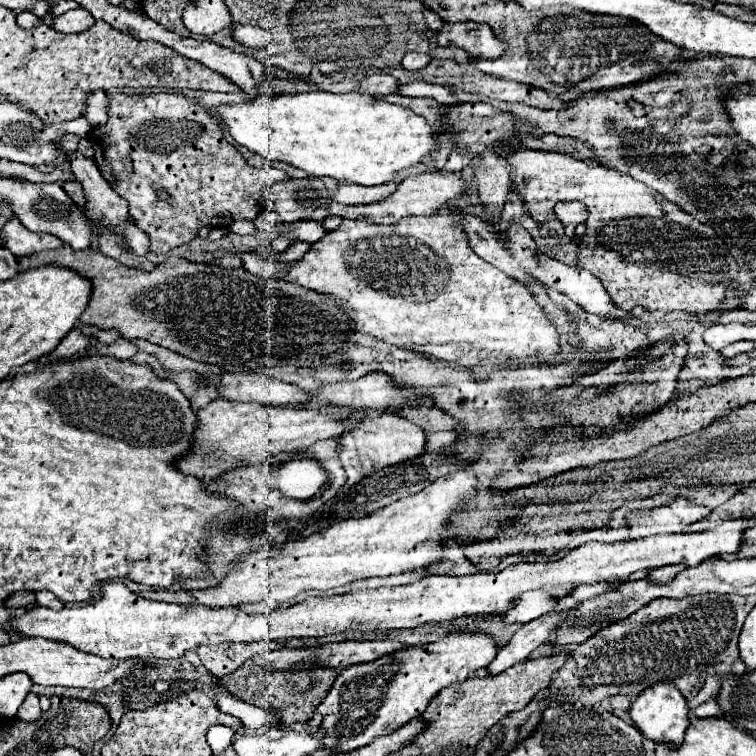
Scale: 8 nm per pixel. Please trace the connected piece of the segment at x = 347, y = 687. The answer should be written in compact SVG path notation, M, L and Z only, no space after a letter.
M453 630L435 642L401 648L373 662L341 668L321 706L317 706L323 716L321 728L327 730L323 746L333 752L349 752L397 730L411 718L421 716L443 688L463 682L475 670L489 666L497 650L493 636L485 632Z

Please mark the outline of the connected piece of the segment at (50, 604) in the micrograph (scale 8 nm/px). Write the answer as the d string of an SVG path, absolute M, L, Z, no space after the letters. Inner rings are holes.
M37 592L35 594L37 596L37 604L39 606L47 606L47 608L53 608L53 610L61 610L65 604L59 600L59 598L55 598L51 592Z

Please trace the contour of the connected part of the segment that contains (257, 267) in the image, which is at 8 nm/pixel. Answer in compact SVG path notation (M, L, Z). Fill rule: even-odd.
M243 252L241 258L243 258L245 270L249 270L251 274L265 276L265 278L279 278L279 274L275 270L275 262L277 260L263 260L263 258L255 256L253 252Z

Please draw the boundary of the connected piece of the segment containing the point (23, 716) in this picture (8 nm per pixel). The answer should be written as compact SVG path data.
M31 692L27 694L27 698L23 700L23 704L19 706L19 712L17 712L17 718L19 720L27 720L27 722L33 722L41 716L41 708L39 708L39 698Z

